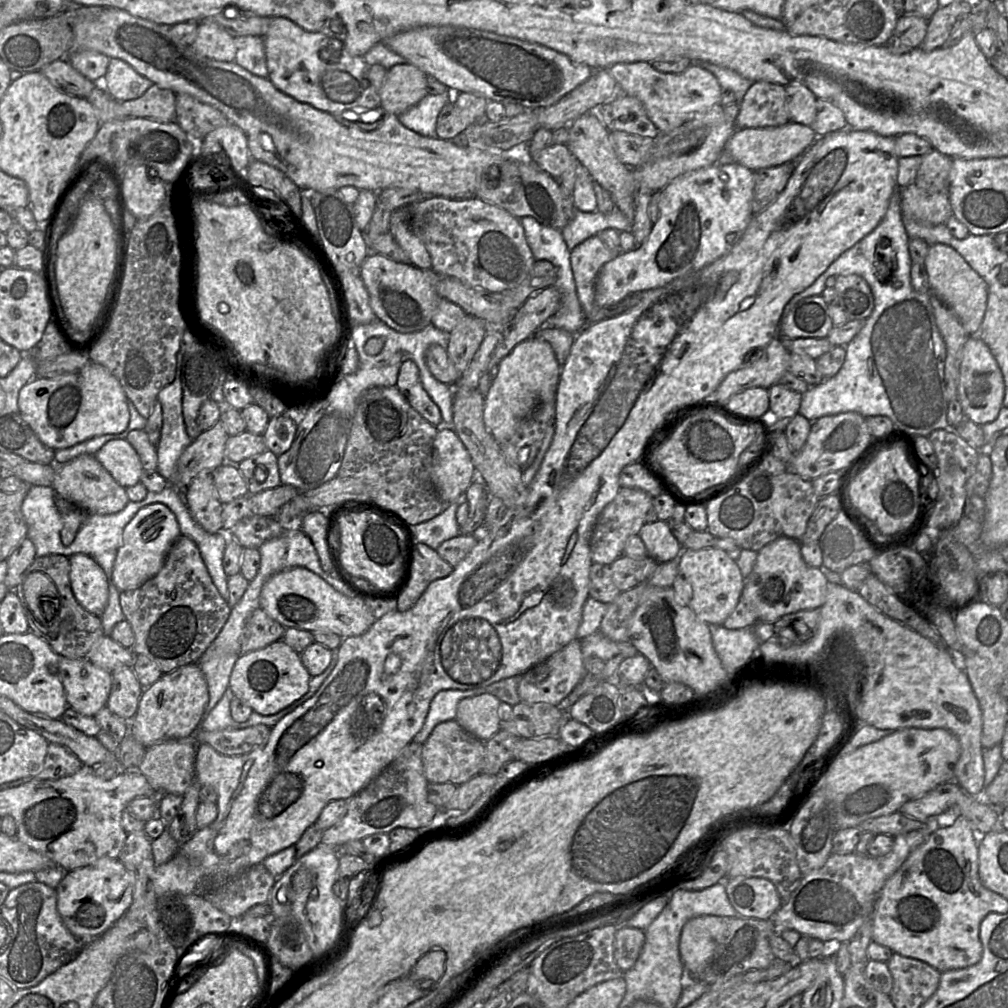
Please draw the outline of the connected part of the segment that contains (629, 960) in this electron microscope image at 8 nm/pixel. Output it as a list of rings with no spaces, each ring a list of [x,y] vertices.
[[[618,928],[614,940],[614,959],[618,967],[626,972],[636,963],[645,944],[644,931],[638,928]]]

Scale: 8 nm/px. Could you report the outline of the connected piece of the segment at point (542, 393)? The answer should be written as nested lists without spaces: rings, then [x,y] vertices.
[[[536,337],[521,342],[501,360],[495,369],[489,392],[484,398],[483,412],[484,424],[498,443],[507,441],[515,433],[519,423],[540,403],[556,401],[561,368],[551,345]]]

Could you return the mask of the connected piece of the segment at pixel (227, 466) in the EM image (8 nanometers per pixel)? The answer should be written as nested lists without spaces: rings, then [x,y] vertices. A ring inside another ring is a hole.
[[[225,462],[213,471],[214,484],[222,504],[248,496],[248,488],[237,465]]]

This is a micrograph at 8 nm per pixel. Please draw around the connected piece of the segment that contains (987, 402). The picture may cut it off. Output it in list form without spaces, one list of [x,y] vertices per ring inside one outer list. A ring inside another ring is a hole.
[[[971,335],[963,348],[958,385],[957,399],[964,416],[978,425],[993,422],[1003,407],[1004,392],[1004,378],[996,359],[978,335]]]

